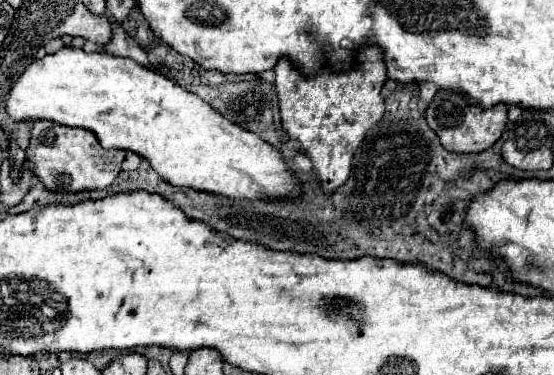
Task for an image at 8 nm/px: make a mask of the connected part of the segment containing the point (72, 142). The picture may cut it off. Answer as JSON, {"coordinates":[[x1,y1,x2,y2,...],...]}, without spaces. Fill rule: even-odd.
{"coordinates":[[36,120,32,138,26,148,30,170,40,178,44,188,52,192,84,192,102,190,114,182,124,162,124,150,102,150,96,136,82,128,68,128,48,120]]}

